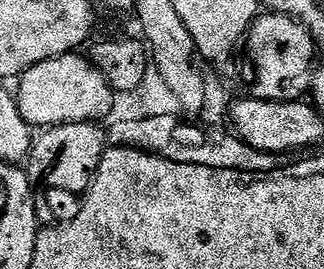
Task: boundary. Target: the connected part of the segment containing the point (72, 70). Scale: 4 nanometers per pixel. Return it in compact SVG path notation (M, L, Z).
M72 53L53 57L33 65L25 74L19 76L17 102L21 117L32 129L60 127L62 123L89 123L103 121L111 111L116 96L105 76L95 68L90 58Z

